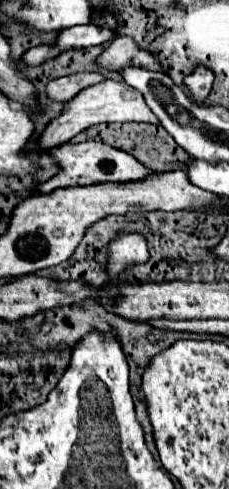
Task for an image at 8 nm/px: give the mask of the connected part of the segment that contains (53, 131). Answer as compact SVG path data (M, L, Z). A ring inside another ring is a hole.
M106 80L100 82L98 86L86 88L82 94L66 102L66 110L56 116L48 128L44 130L44 136L40 138L40 146L44 148L54 148L60 144L70 142L78 132L102 124L102 122L148 122L148 124L160 124L160 120L154 116L154 112L146 106L146 100L138 90L128 86L126 82L116 82L116 80Z

